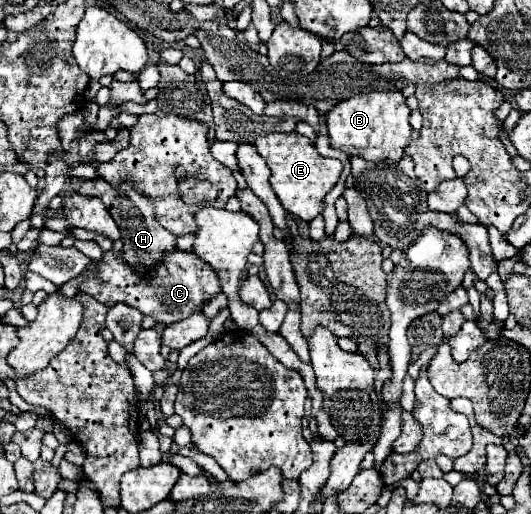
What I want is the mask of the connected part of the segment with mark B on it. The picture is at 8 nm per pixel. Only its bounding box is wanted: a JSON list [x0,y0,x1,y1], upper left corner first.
[327,92,411,162]

